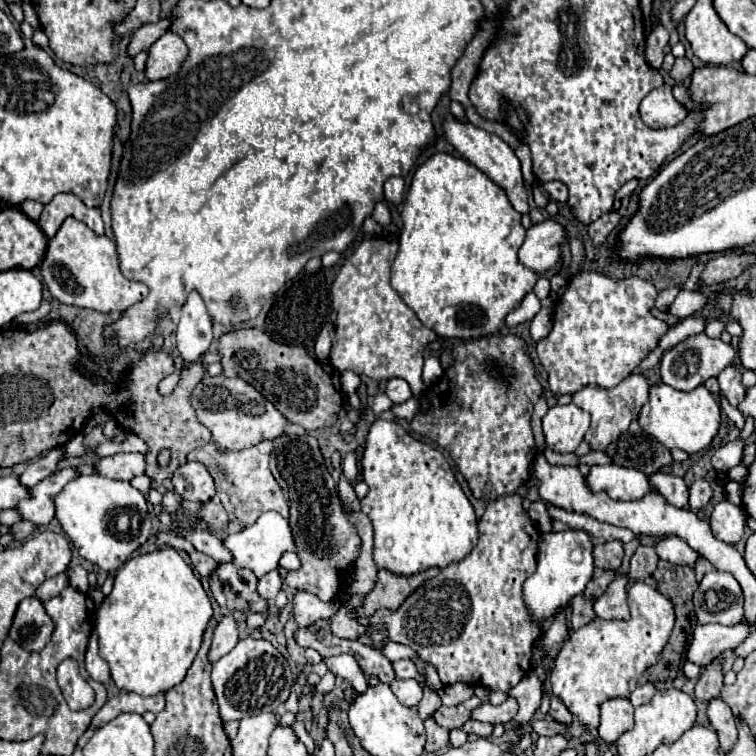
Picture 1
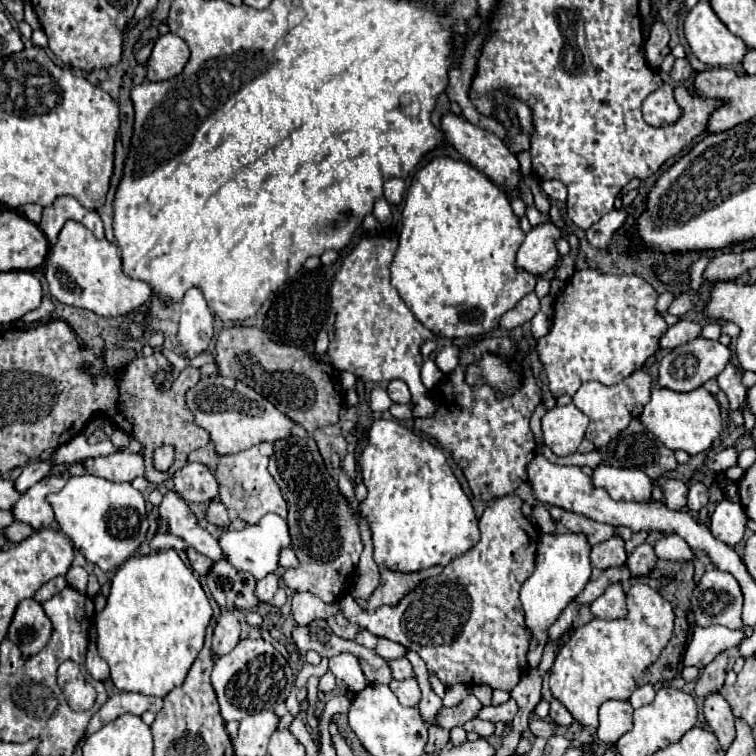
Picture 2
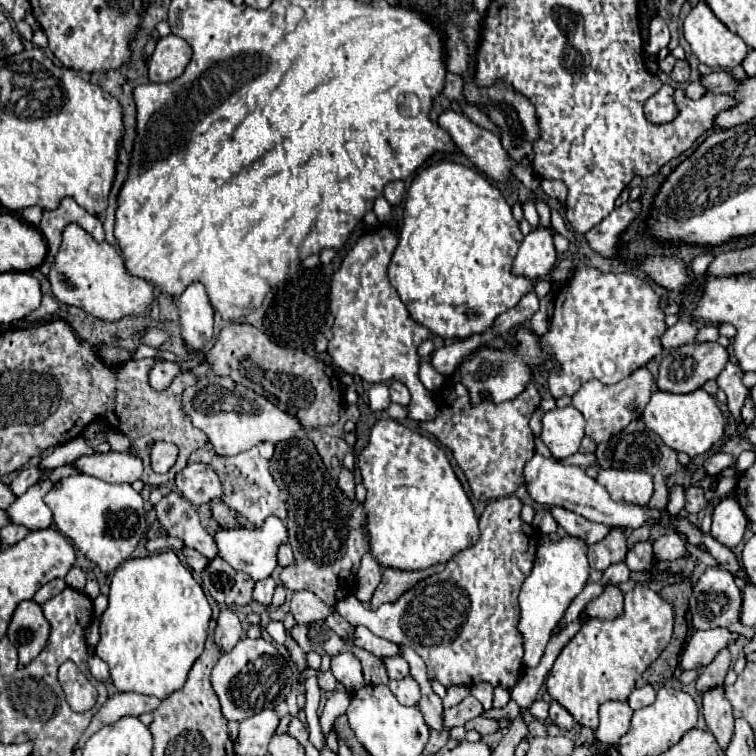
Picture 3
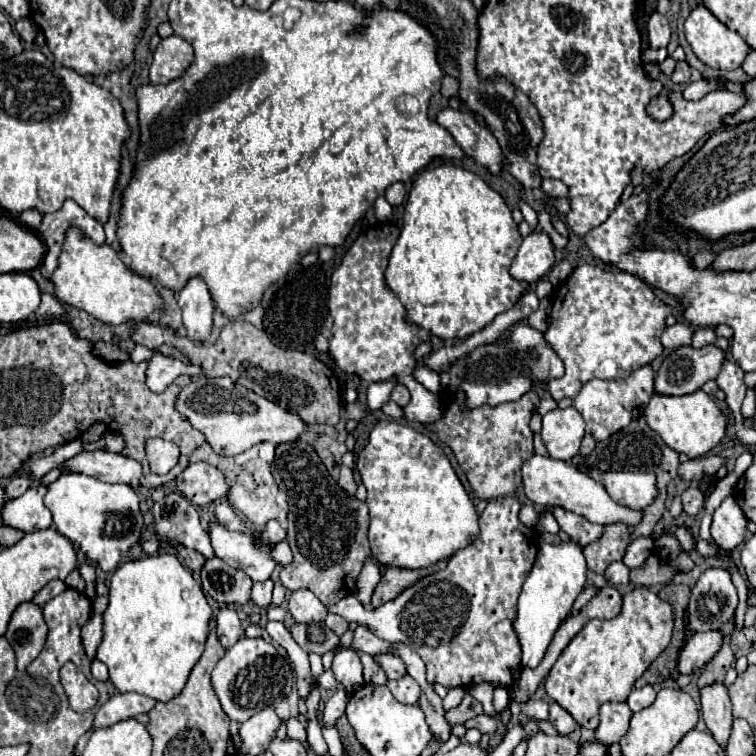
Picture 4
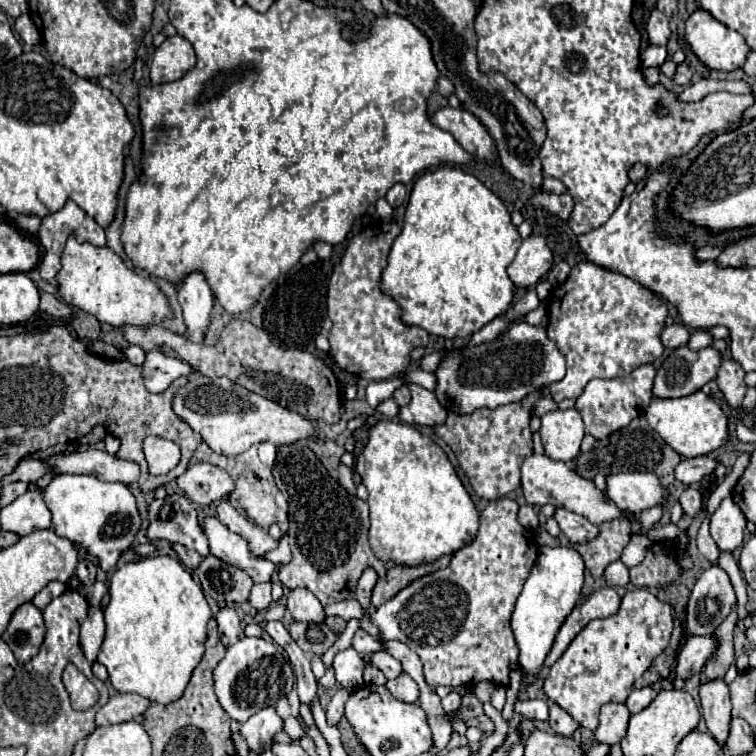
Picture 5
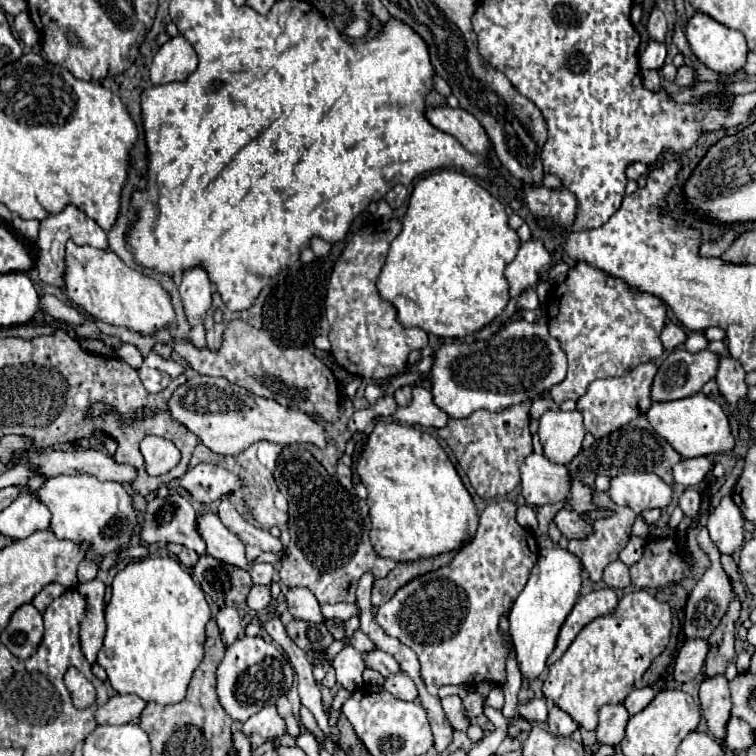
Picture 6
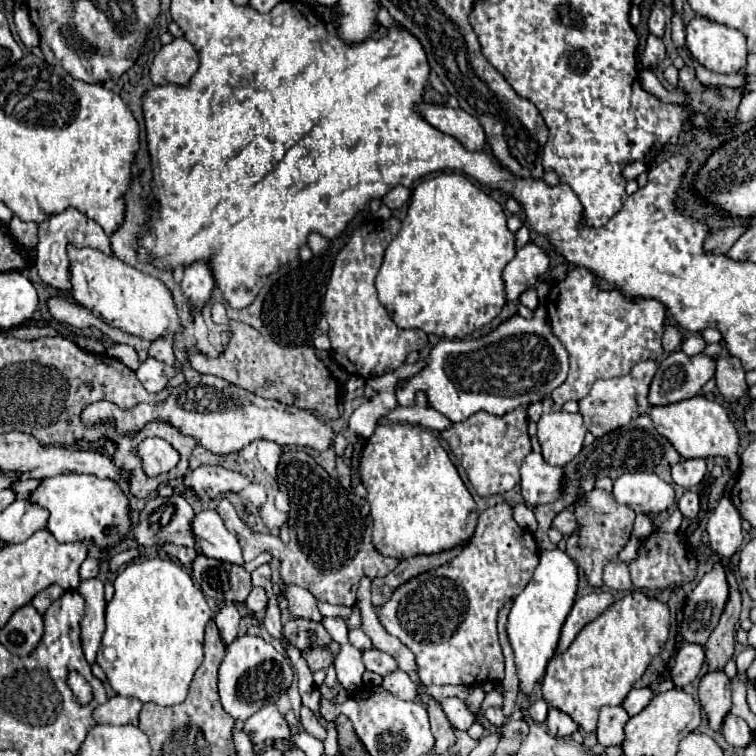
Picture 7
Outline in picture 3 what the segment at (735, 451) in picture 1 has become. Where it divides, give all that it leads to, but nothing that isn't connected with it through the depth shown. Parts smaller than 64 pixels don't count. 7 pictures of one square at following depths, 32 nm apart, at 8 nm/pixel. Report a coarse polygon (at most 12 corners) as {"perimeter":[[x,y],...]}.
{"perimeter":[[714,454],[702,468],[716,476],[732,464],[730,454]]}

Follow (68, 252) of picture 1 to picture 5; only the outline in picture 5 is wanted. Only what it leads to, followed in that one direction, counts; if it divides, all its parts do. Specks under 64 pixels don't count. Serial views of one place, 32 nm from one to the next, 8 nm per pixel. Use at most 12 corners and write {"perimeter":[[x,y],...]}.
{"perimeter":[[68,238],[64,302],[112,326],[172,318],[152,278]]}

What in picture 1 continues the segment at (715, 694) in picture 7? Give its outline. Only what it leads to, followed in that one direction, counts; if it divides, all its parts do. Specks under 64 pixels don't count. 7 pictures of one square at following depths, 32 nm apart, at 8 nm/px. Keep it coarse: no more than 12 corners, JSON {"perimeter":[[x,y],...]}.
{"perimeter":[[720,696],[710,698],[706,716],[728,752],[736,742],[736,718]]}

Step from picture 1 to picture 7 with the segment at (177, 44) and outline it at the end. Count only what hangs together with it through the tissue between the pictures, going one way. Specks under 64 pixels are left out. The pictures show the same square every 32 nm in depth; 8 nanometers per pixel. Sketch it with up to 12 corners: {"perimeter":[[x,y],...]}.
{"perimeter":[[186,38],[162,46],[150,66],[156,86],[188,86],[200,58]]}

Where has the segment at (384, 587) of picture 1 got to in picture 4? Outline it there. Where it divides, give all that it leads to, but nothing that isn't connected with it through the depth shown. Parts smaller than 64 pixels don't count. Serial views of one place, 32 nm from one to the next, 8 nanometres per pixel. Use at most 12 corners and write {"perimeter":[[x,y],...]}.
{"perimeter":[[448,560],[428,568],[388,566],[372,594],[372,606],[396,598],[416,580],[444,570]]}

